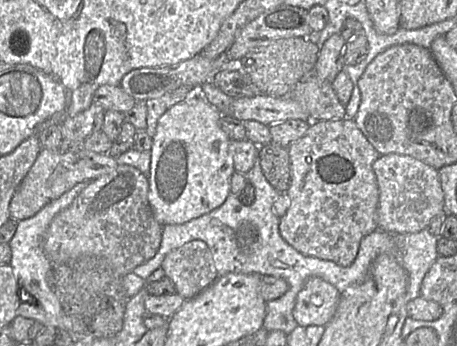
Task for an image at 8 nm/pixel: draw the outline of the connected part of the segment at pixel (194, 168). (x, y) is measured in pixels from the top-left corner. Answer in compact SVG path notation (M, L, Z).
M194 94L192 97L189 97L187 100L184 100L170 109L168 109L157 122L156 132L152 137L152 147L150 150L151 154L151 163L150 163L150 172L148 174L148 201L153 212L155 219L162 224L163 226L169 224L184 224L193 219L199 218L205 214L210 213L211 211L220 207L229 194L231 194L231 177L235 173L233 157L229 151L230 138L222 130L220 125L220 120L223 114L212 104L206 101L201 95Z

